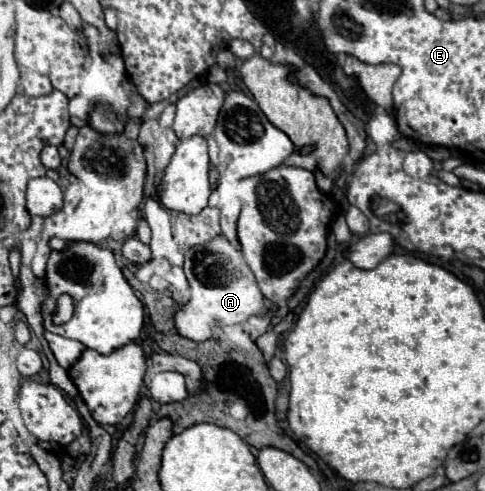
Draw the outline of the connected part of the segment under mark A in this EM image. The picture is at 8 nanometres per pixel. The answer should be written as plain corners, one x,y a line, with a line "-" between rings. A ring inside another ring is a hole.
223,235
185,251
183,271
191,287
191,299
175,313
175,325
179,333
191,341
207,341
213,335
215,325
243,323
249,317
259,315
265,305
263,293
259,291
249,265

